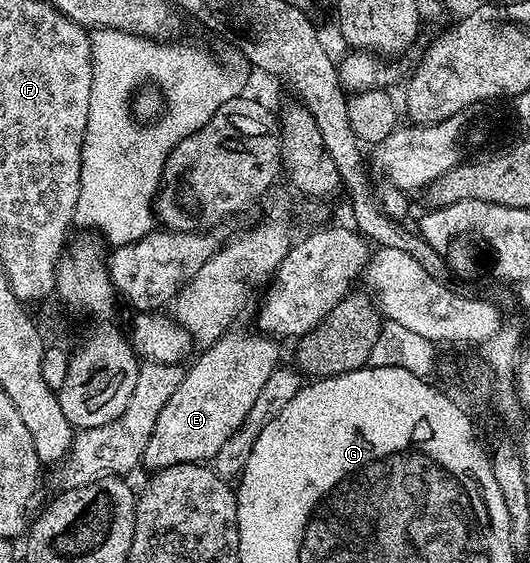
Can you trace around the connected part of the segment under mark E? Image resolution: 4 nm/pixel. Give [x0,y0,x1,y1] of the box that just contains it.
[141,331,282,471]

